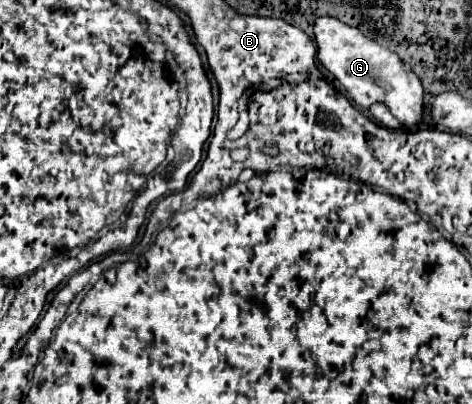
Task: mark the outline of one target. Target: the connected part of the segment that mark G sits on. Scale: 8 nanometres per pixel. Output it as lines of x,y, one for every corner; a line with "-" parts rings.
327,16
315,22
315,42
319,62
345,86
353,104
357,104
361,110
367,110
371,102
385,102
391,114
405,128
415,128
423,120
423,84
417,74
403,70
395,52
363,36
361,30
355,30
353,26

